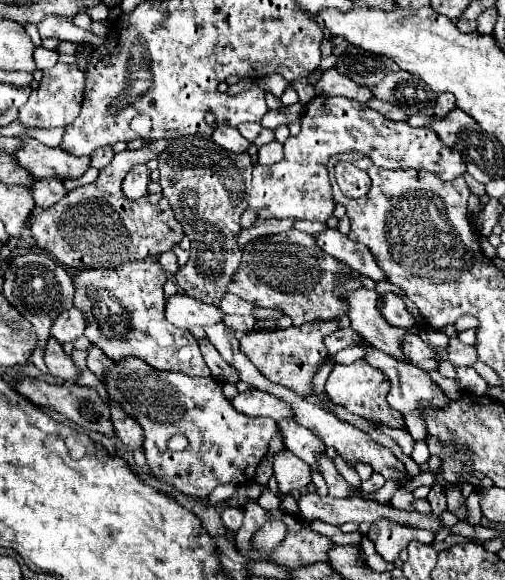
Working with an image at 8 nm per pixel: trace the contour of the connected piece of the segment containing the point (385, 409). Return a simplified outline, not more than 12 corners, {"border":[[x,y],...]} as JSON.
{"border":[[364,359],[334,365],[326,393],[336,405],[396,427],[388,377]]}

